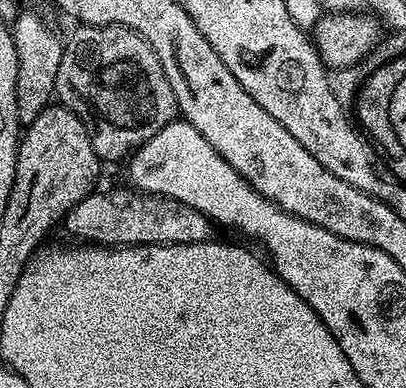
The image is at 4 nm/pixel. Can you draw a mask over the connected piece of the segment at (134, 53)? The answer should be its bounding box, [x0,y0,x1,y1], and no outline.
[55,25,177,163]

